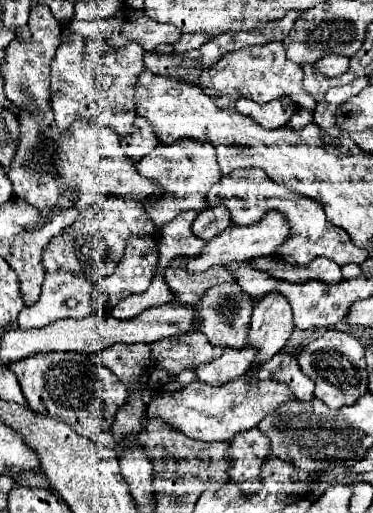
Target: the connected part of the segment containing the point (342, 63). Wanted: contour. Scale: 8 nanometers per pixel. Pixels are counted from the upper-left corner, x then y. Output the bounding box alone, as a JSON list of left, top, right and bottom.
[314,53,350,77]

